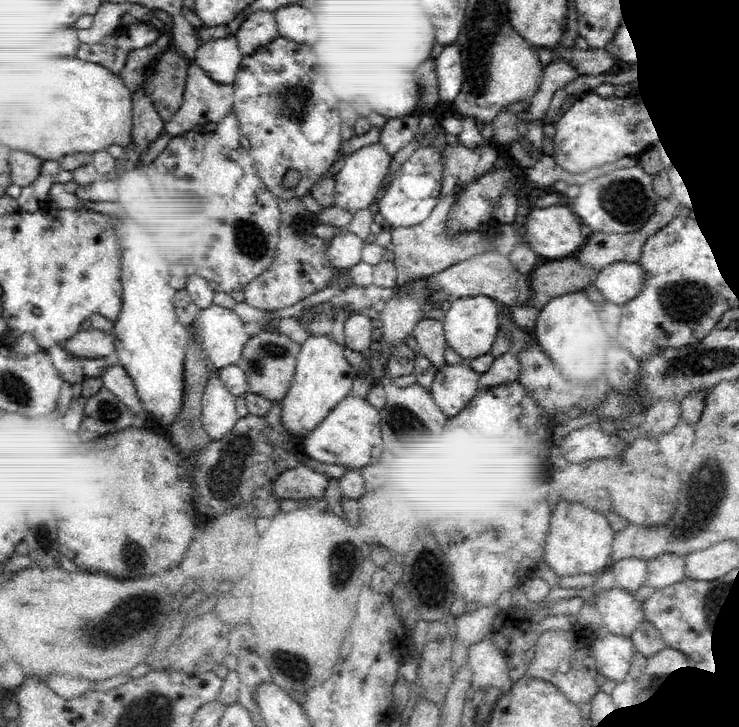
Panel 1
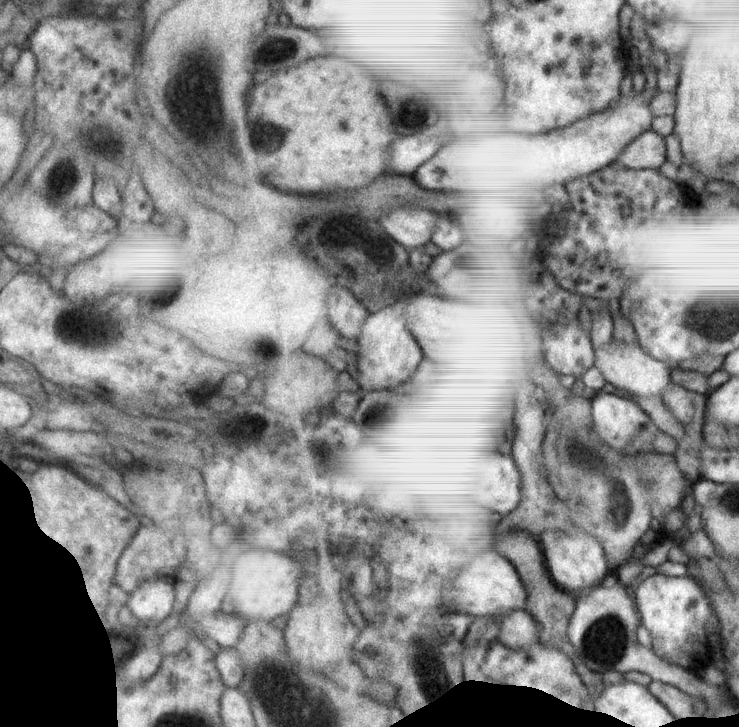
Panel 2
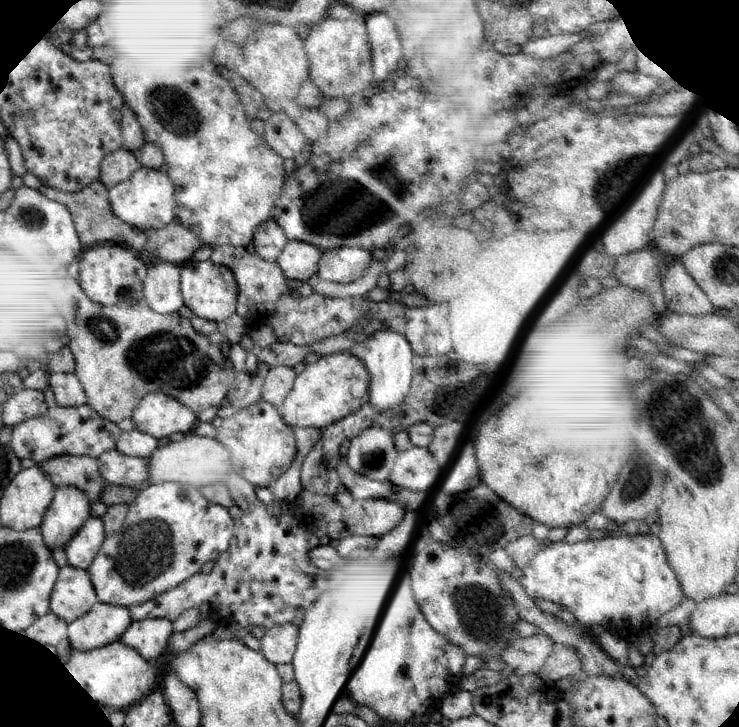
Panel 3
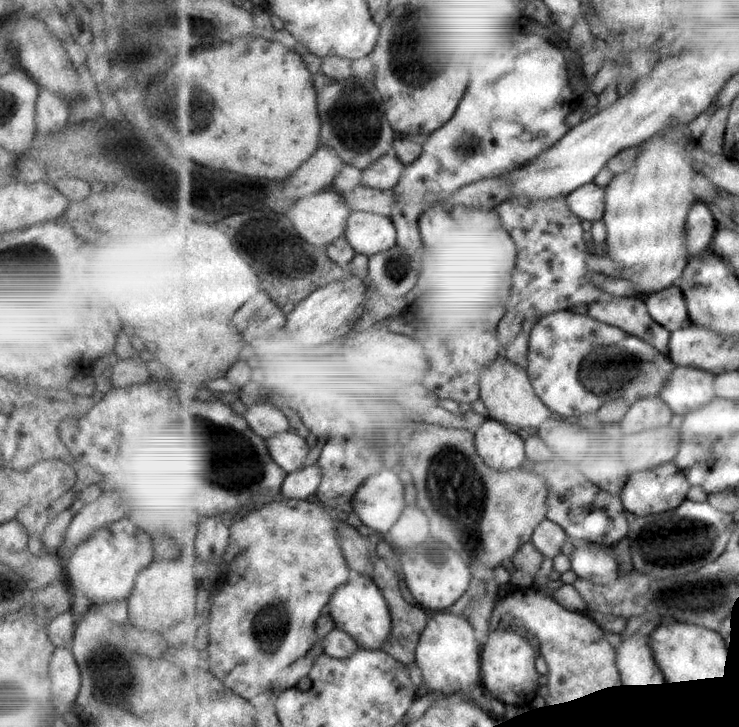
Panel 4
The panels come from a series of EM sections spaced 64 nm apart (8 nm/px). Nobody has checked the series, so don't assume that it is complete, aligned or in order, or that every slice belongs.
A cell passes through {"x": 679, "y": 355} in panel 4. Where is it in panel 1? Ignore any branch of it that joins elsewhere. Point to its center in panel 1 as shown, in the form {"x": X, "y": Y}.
{"x": 259, "y": 26}

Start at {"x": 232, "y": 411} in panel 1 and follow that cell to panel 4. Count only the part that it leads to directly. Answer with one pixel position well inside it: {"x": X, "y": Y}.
{"x": 321, "y": 218}

